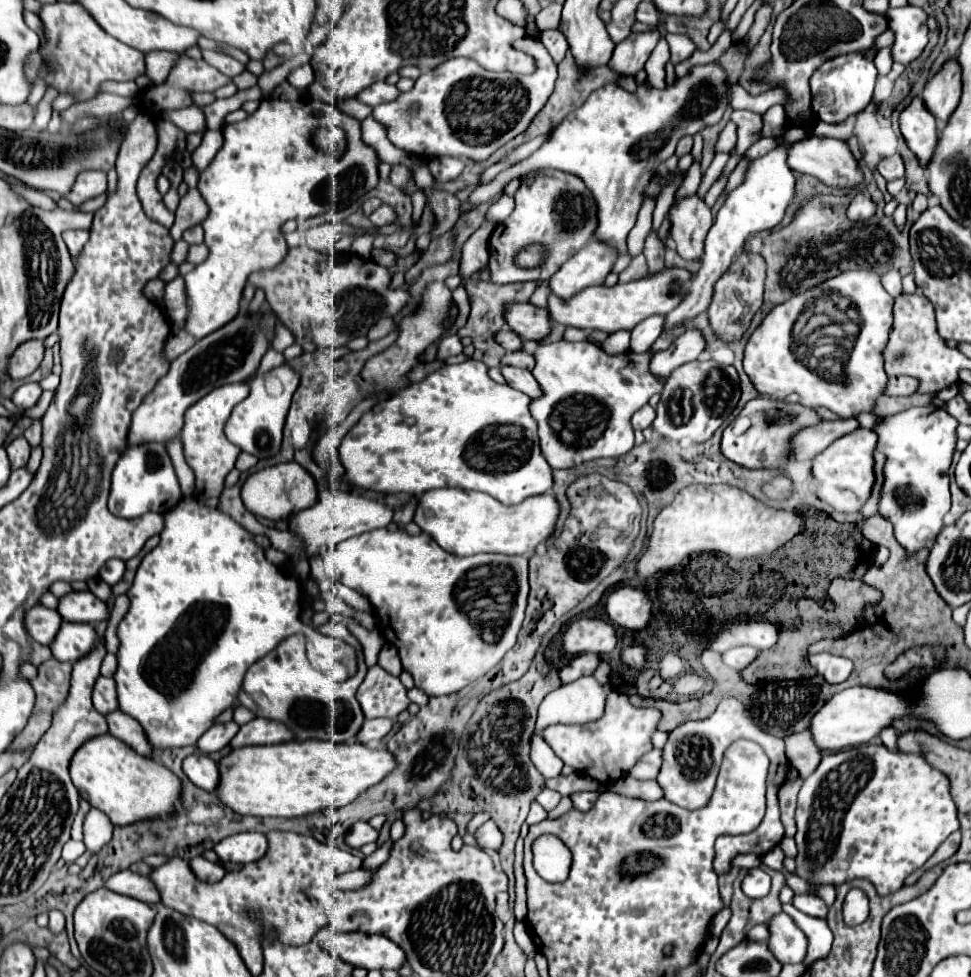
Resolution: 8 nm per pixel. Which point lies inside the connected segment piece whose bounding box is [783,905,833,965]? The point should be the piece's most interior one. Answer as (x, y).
(820, 937)

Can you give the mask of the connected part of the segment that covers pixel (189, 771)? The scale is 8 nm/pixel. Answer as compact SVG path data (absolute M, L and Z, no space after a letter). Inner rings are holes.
M191 755L183 761L183 773L191 783L201 787L207 793L217 793L219 789L219 769L213 759L207 755Z

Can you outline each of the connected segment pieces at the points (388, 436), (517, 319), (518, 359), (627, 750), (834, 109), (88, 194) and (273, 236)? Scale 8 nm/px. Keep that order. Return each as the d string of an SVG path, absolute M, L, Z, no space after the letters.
M475 359L445 365L421 383L405 387L401 393L363 413L339 445L341 465L349 483L381 493L409 495L423 495L439 487L459 487L483 491L505 505L517 505L531 495L549 491L553 487L553 469L539 449L537 423L529 413L531 399L509 385L495 383L487 371L489 367Z
M517 303L505 315L505 321L511 325L521 339L543 341L551 333L551 317L547 309L539 309L531 303Z
M525 349L523 351L515 351L515 353L507 353L503 355L501 359L501 367L505 365L511 365L511 367L519 367L519 369L533 369L535 367L535 359L531 353L527 353Z
M613 691L607 699L605 715L597 723L589 725L553 725L545 729L545 741L557 753L557 757L579 773L587 773L599 783L613 783L627 775L639 757L653 749L653 733L659 729L663 713L655 707L633 707L627 695Z
M869 51L865 55L859 53L849 53L835 57L831 61L825 61L811 79L811 107L813 113L817 115L819 121L825 123L843 123L849 115L859 113L871 103L873 97L873 87L875 87L875 77L877 69L873 67L873 57L875 51Z
M85 171L81 177L77 177L73 191L67 195L67 199L73 205L81 205L93 197L99 197L107 191L107 175L103 171Z
M271 97L263 99L259 109L251 113L251 117L239 123L227 125L223 129L223 137L225 137L223 147L219 149L219 153L215 155L207 171L203 171L199 177L199 193L203 195L209 207L209 215L203 221L205 245L209 249L209 257L183 277L187 309L189 309L183 329L191 333L195 339L203 339L205 335L217 331L217 327L223 327L225 323L229 323L233 315L237 315L243 287L247 283L247 277L253 271L275 267L277 263L281 263L281 259L288 252L288 246L281 231L285 221L295 217L309 219L325 213L327 207L341 211L347 207L347 203L361 199L379 183L377 167L381 161L373 151L373 147L369 147L361 139L361 121L339 111L335 105L329 105L325 101L301 99L301 101L289 102L271 99Z

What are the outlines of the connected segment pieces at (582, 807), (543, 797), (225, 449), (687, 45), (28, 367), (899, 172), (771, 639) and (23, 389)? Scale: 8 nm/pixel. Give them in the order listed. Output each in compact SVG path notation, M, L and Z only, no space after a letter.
M585 791L585 793L575 793L573 797L573 805L579 809L579 811L587 811L587 809L591 809L593 805L595 805L595 801L599 799L599 793L595 791L595 793L589 793L589 791Z
M551 789L541 791L541 795L537 797L537 803L539 803L539 805L545 809L545 811L555 809L555 807L559 805L559 801L561 801L561 795L559 795L557 791L551 791Z
M233 383L223 385L207 393L203 399L199 399L195 405L191 405L185 411L185 425L181 431L181 443L185 449L185 459L189 467L195 471L195 495L205 501L211 497L219 497L223 491L223 481L227 473L235 467L235 459L241 453L239 447L229 443L229 439L223 433L223 427L231 415L231 409L241 403L249 395L247 383Z
M667 33L665 39L667 39L669 47L671 47L671 53L677 53L679 61L687 59L695 51L693 41L689 37L685 37L685 35L671 35L671 33Z
M29 339L25 343L21 343L11 355L9 355L9 377L11 379L25 379L27 375L31 375L39 363L43 361L43 339Z
M895 153L891 157L883 157L881 163L877 165L877 169L887 181L893 181L893 179L899 179L905 175L905 161L899 153Z
M753 621L753 623L735 623L729 629L723 629L711 643L709 649L725 653L737 645L751 645L759 651L771 649L777 643L779 629L767 621Z
M25 383L17 387L17 391L13 393L13 403L21 409L29 409L37 403L39 395L41 395L41 387L37 383Z

